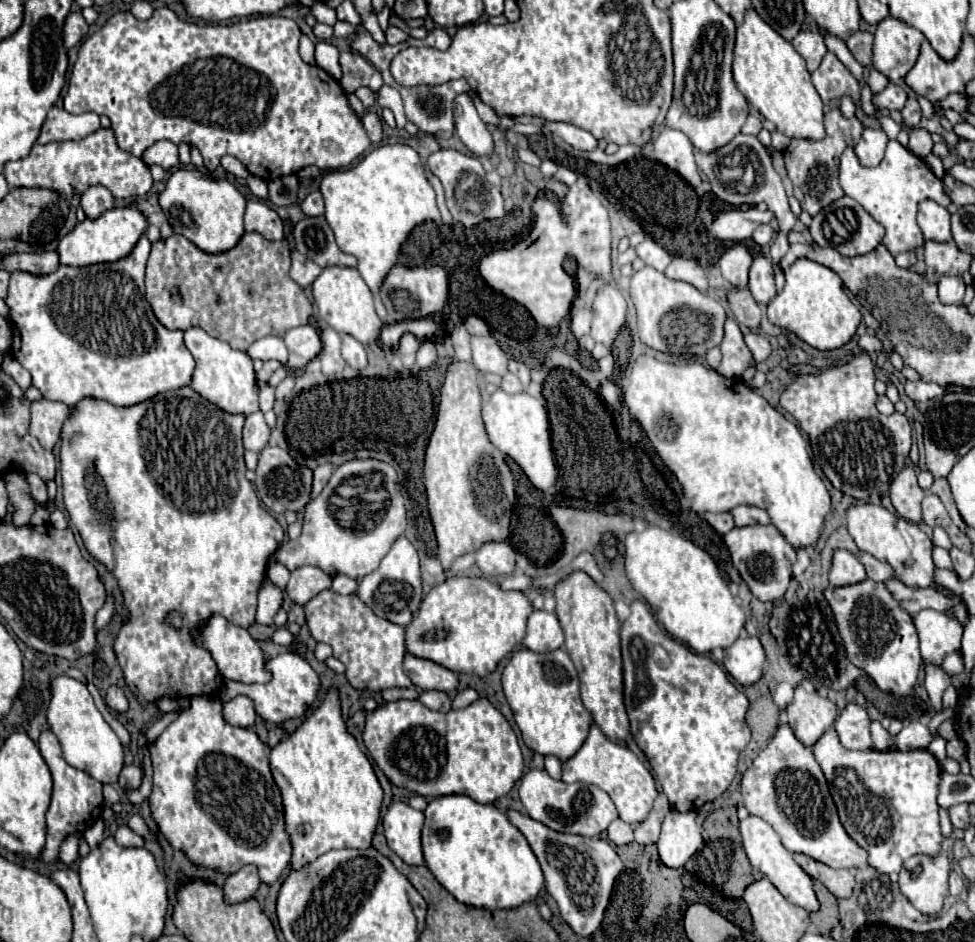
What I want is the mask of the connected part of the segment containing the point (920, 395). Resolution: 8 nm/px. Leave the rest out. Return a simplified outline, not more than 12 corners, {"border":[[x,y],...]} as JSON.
{"border":[[905,382],[905,394],[915,402],[943,396],[935,382]]}

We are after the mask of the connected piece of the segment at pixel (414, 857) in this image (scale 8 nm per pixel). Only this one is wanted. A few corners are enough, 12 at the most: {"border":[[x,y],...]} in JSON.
{"border":[[393,802],[383,816],[389,848],[409,866],[425,866],[423,812]]}

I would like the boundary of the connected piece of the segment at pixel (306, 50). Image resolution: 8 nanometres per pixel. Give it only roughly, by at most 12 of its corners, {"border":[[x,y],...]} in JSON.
{"border":[[301,36],[301,58],[315,64],[313,52],[315,42],[307,36]]}

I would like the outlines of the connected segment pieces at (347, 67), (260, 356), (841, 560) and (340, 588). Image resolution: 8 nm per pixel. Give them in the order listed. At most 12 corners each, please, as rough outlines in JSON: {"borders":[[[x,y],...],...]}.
{"borders":[[[341,52],[341,86],[379,92],[381,74],[361,54]],[[265,336],[247,348],[251,360],[287,360],[285,342]],[[847,550],[835,552],[833,588],[863,582],[863,564]],[[335,576],[331,590],[353,594],[357,582],[347,576]]]}

